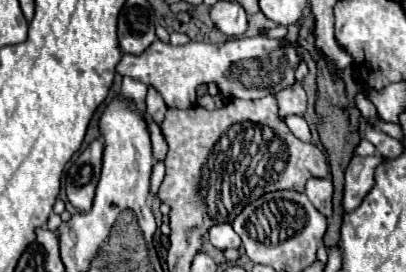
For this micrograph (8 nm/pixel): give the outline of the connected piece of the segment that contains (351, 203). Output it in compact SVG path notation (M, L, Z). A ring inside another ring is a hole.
M354 156L346 170L346 188L344 188L344 210L354 210L362 204L364 196L374 186L374 170L384 164L386 158L376 156Z

